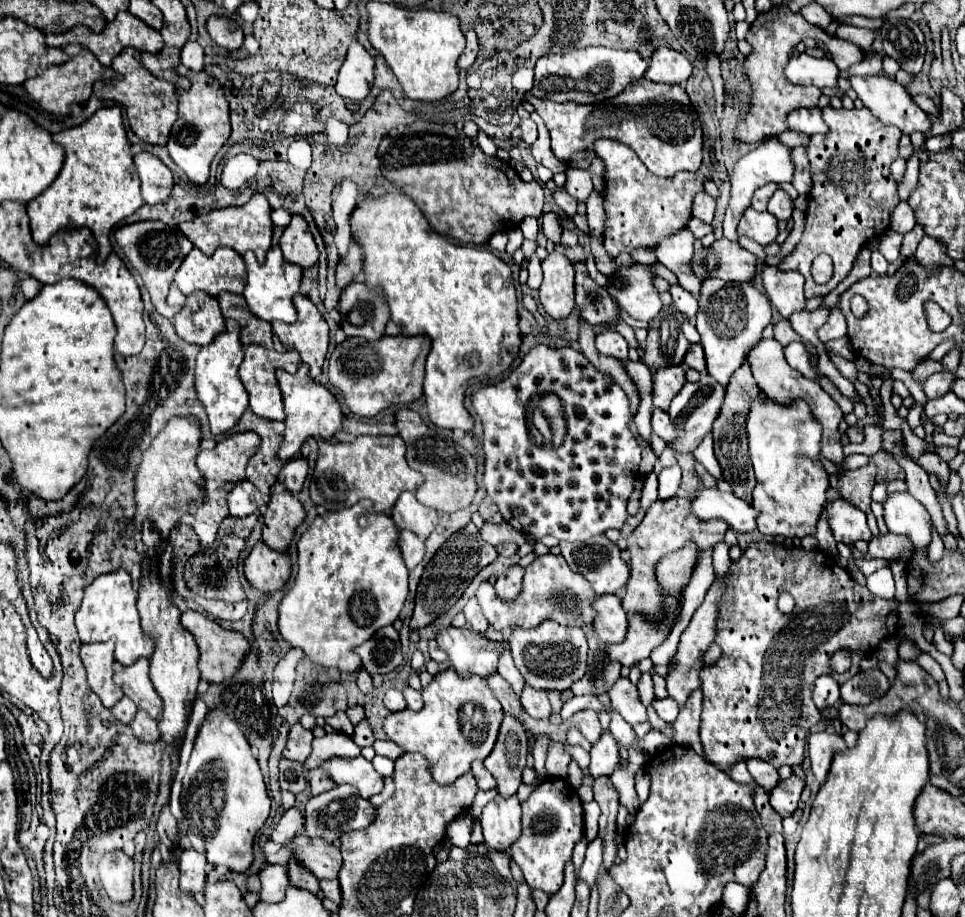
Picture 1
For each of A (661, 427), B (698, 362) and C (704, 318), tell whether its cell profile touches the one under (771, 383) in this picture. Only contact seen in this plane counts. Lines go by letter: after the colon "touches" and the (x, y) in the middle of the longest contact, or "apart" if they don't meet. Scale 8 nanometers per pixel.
A: apart
B: apart
C: touches (752, 348)

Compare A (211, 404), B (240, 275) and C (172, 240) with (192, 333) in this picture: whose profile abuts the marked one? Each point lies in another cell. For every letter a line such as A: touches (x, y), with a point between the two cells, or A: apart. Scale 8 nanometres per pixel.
A: touches (216, 335)
B: touches (193, 293)
C: touches (168, 303)

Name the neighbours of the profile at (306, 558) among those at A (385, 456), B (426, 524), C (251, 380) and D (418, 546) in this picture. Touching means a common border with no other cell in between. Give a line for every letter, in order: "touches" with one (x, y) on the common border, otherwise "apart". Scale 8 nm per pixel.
A: touches (346, 507)
B: touches (394, 523)
C: apart
D: touches (401, 552)

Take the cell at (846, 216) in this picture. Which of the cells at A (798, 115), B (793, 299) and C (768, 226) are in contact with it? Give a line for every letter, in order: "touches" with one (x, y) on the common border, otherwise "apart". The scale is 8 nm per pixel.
A: touches (825, 123)
B: touches (800, 274)
C: apart

